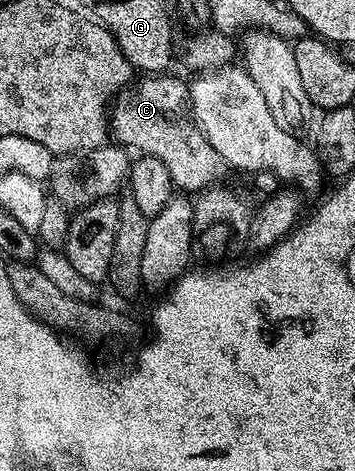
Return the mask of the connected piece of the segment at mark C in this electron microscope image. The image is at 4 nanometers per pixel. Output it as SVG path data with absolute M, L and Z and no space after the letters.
M156 73L151 77L144 77L139 81L123 88L116 96L110 107L110 131L113 136L125 148L133 149L145 155L158 157L162 165L166 165L166 170L170 172L173 188L182 190L184 193L199 193L205 187L215 184L226 172L224 158L220 156L210 145L210 141L200 132L196 125L196 120L192 118L190 111L190 87L187 82L175 79L172 73Z

